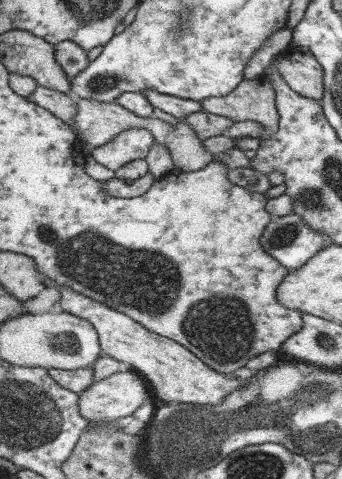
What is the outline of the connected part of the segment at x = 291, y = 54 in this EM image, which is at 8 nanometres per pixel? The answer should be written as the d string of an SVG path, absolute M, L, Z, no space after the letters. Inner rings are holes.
M306 47L283 49L272 69L297 96L320 101L323 96L323 71Z

